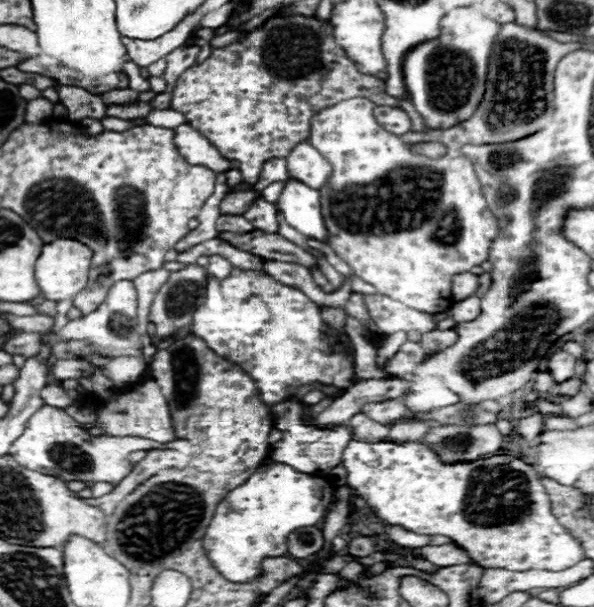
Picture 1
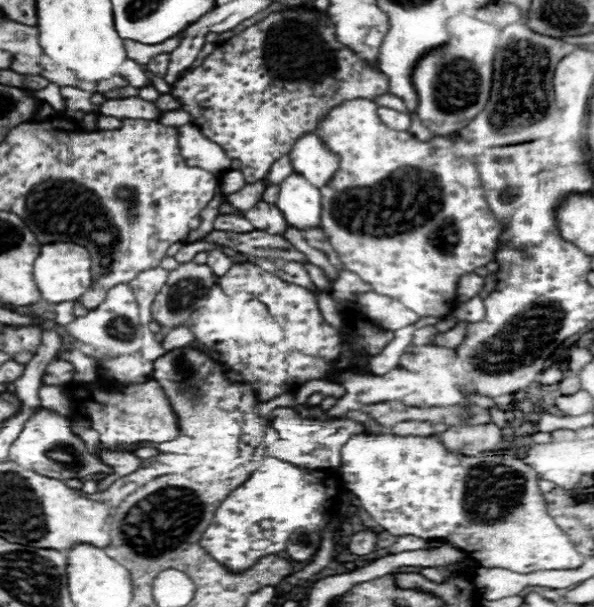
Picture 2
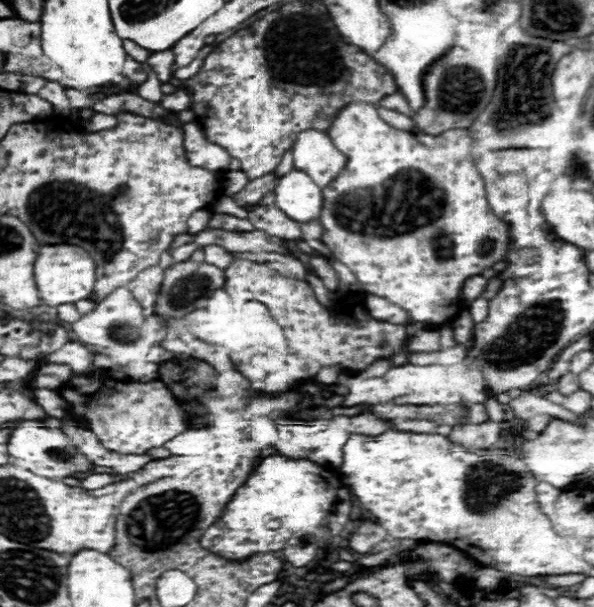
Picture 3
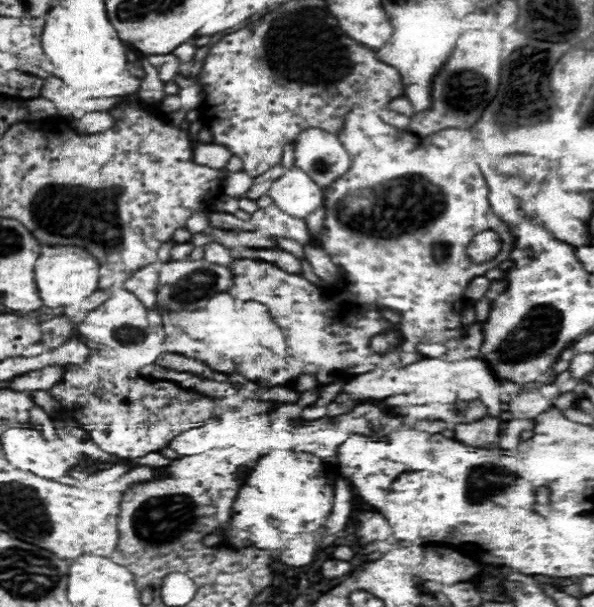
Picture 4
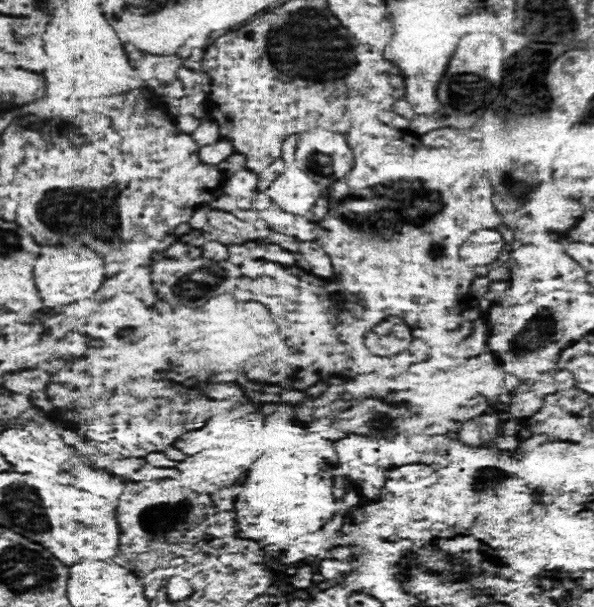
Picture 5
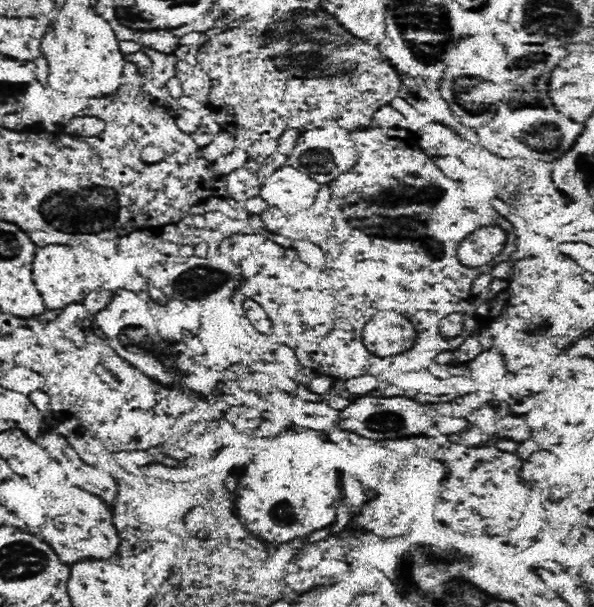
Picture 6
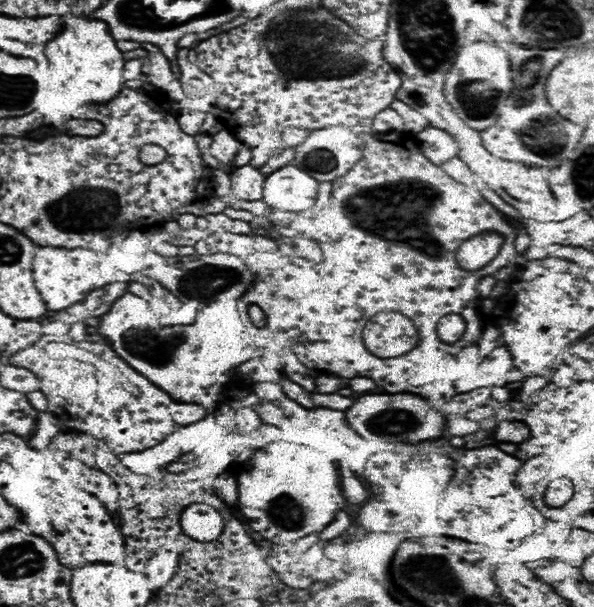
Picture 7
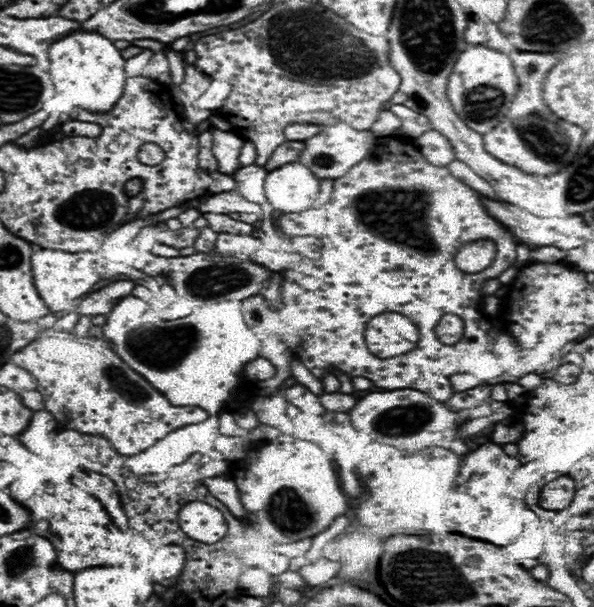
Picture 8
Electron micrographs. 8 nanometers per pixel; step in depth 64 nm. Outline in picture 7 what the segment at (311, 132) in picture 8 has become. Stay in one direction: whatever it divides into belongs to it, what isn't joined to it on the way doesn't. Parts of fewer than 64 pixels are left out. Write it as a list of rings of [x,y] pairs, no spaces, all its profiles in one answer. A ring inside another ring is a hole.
[[[288,128],[284,130],[284,136],[282,136],[282,146],[288,148],[288,146],[298,146],[302,140],[306,140],[310,132],[304,130],[304,128]]]

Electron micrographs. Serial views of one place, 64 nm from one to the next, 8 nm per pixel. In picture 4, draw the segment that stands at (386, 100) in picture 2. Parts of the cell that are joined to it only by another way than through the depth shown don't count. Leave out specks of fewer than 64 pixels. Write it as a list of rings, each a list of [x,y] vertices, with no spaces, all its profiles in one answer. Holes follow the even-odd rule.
[[[398,96],[396,100],[392,100],[390,104],[388,104],[388,108],[394,112],[398,112],[398,114],[404,114],[404,116],[411,117],[414,114],[409,101],[406,100],[404,96]]]

